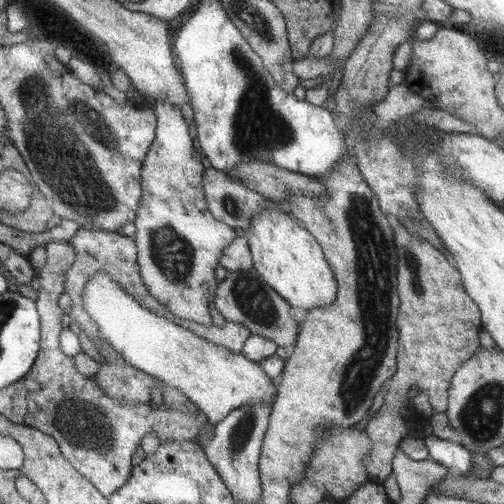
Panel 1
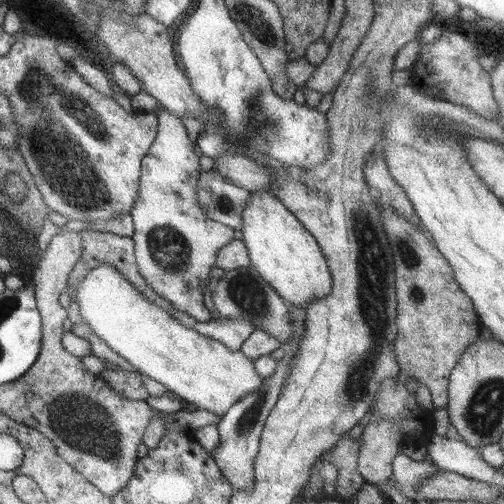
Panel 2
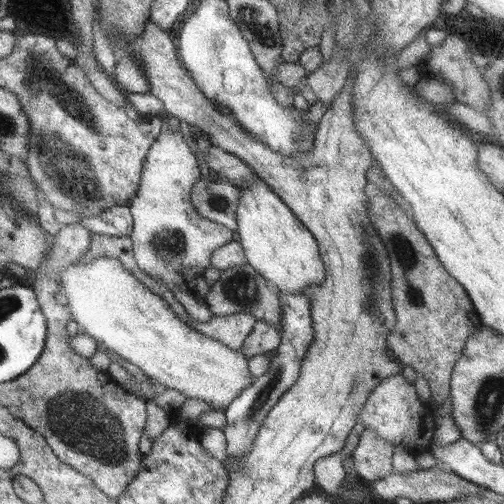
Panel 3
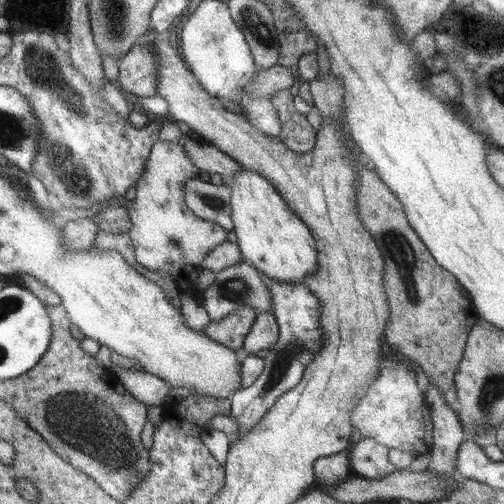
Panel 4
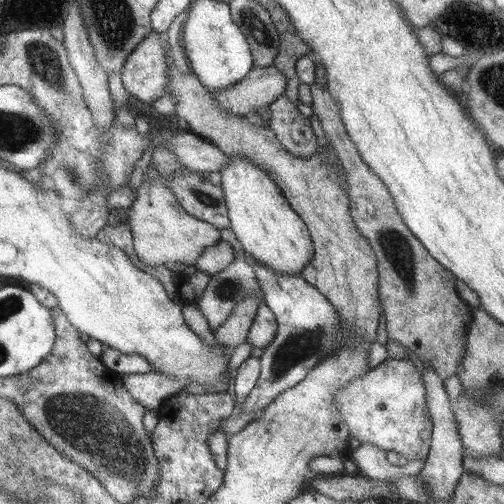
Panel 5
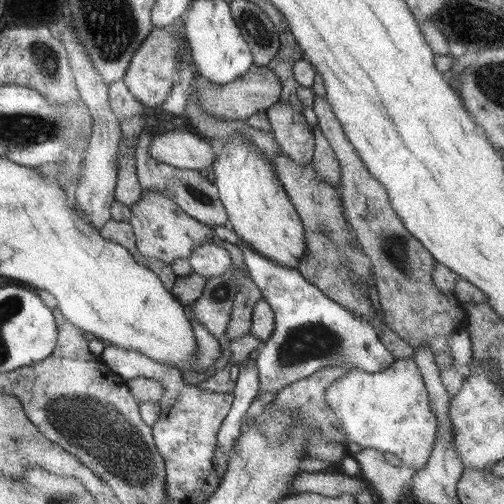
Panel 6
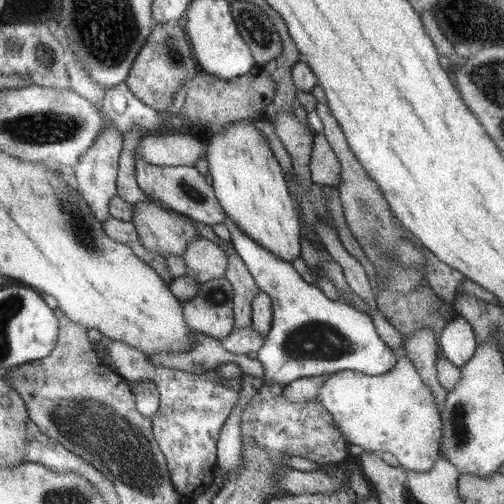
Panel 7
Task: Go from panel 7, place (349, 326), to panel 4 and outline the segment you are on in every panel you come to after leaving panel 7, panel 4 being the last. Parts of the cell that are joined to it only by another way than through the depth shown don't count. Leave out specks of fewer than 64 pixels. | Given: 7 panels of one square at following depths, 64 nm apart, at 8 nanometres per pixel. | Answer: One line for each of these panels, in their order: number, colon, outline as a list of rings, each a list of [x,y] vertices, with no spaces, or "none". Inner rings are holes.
4: [[[261,272],[261,280],[263,280],[265,288],[269,290],[271,314],[277,320],[279,338],[271,348],[267,348],[261,354],[265,366],[263,366],[263,372],[259,374],[259,378],[247,390],[231,392],[231,396],[229,396],[231,416],[241,426],[241,430],[237,434],[251,430],[263,418],[263,414],[275,404],[275,400],[279,396],[283,396],[287,390],[291,390],[293,386],[297,386],[301,382],[307,364],[311,364],[311,360],[315,360],[315,354],[319,354],[319,350],[323,348],[323,342],[325,342],[323,328],[321,328],[323,304],[303,282],[277,282],[273,278],[267,278],[263,272]]]
5: [[[245,256],[245,260],[253,268],[255,280],[263,294],[263,304],[267,304],[271,308],[271,312],[275,314],[277,332],[275,332],[275,338],[263,350],[255,352],[259,358],[259,380],[257,380],[255,388],[249,392],[249,398],[243,402],[241,414],[249,414],[259,408],[265,410],[265,406],[269,406],[275,396],[283,394],[285,390],[289,390],[295,384],[299,384],[301,380],[305,380],[305,376],[315,366],[319,366],[325,358],[339,354],[341,350],[353,346],[353,342],[357,342],[357,344],[363,342],[367,346],[365,360],[367,360],[369,370],[373,370],[379,364],[383,364],[385,360],[389,360],[389,356],[381,344],[377,344],[373,338],[357,336],[347,326],[347,322],[339,316],[337,308],[315,286],[307,284],[301,278],[301,274],[281,274],[281,272],[275,272],[275,270],[267,268],[265,264],[257,262],[255,258]]]
6: [[[239,240],[237,248],[239,248],[239,254],[243,258],[249,278],[257,284],[257,288],[261,290],[261,296],[269,302],[269,306],[275,314],[275,324],[273,324],[271,336],[265,342],[261,342],[261,346],[253,354],[253,362],[255,362],[257,374],[259,374],[259,394],[273,396],[281,388],[285,388],[297,380],[307,380],[311,374],[317,374],[319,370],[325,370],[325,368],[353,366],[363,372],[375,374],[375,372],[385,372],[385,368],[389,368],[395,362],[391,352],[385,350],[385,346],[375,336],[375,330],[371,328],[371,322],[367,318],[361,318],[361,316],[353,314],[351,310],[343,308],[341,304],[335,304],[317,286],[307,282],[295,268],[291,268],[291,266],[287,268],[269,258],[259,256],[243,240]]]

